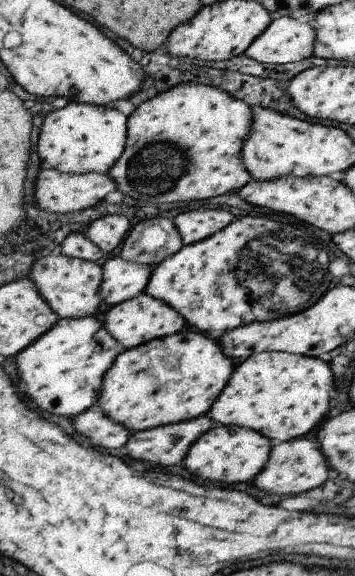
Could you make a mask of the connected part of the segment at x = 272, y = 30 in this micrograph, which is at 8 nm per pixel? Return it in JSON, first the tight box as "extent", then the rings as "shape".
{"extent":[244,16,315,64],"shape":[[[284,16],[273,20],[244,53],[267,64],[297,62],[313,56],[315,35],[312,22],[303,23]]]}

